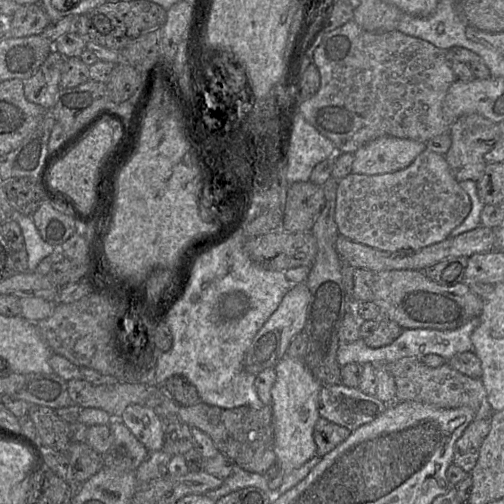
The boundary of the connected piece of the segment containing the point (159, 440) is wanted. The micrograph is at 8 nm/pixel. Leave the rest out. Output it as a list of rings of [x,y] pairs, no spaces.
[[[129,405],[121,417],[114,420],[121,420],[149,452],[164,447],[165,422],[151,408]]]

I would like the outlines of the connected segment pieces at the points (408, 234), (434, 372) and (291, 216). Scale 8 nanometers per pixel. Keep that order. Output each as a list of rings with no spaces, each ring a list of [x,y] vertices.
[[[425,150],[406,168],[387,174],[350,173],[338,181],[335,222],[339,236],[381,251],[420,249],[441,242],[459,226],[471,210],[471,200],[450,171],[445,156]]]
[[[404,357],[385,365],[396,384],[396,401],[418,401],[442,409],[470,407],[475,420],[489,420],[495,411],[479,378],[471,378],[450,367],[447,362],[437,368],[426,366],[415,357]]]
[[[310,181],[288,187],[282,229],[287,232],[310,232],[324,205],[323,187]]]

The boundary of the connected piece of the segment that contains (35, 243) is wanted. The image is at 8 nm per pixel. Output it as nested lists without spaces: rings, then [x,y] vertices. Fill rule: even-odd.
[[[16,214],[14,219],[19,224],[24,237],[28,271],[34,272],[42,259],[55,254],[58,249],[43,240],[31,216]]]

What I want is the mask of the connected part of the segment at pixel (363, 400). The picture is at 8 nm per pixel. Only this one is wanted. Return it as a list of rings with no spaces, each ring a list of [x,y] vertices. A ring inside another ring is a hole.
[[[340,383],[322,386],[318,407],[321,418],[353,431],[379,417],[388,404],[375,395]]]

